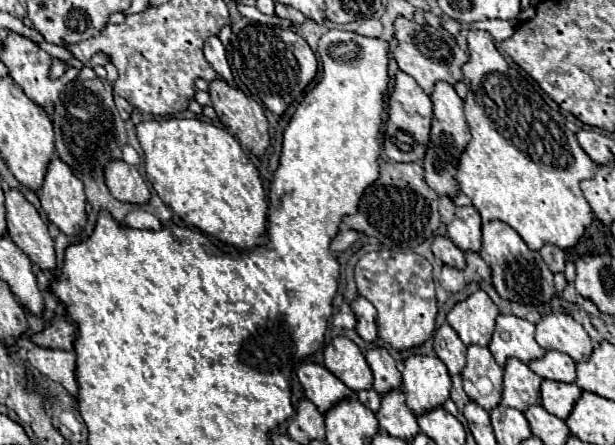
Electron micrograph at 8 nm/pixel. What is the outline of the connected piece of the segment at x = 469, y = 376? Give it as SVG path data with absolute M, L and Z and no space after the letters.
M482 345L468 347L468 363L462 371L464 391L472 401L476 401L488 411L500 403L502 373L504 369L494 361L488 347Z

